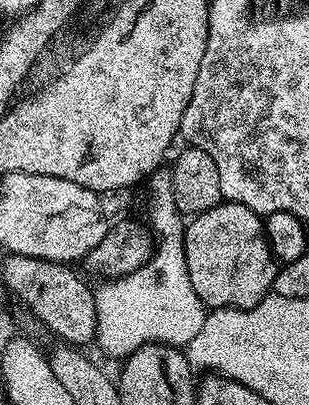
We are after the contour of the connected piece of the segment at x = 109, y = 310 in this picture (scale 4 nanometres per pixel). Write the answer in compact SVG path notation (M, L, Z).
M158 240L150 261L127 274L123 278L104 280L103 285L94 290L94 303L97 309L95 343L107 355L122 361L137 349L149 343L164 343L167 346L185 347L197 335L204 324L207 308L192 287L188 267L185 265L184 247L175 247L175 243Z

